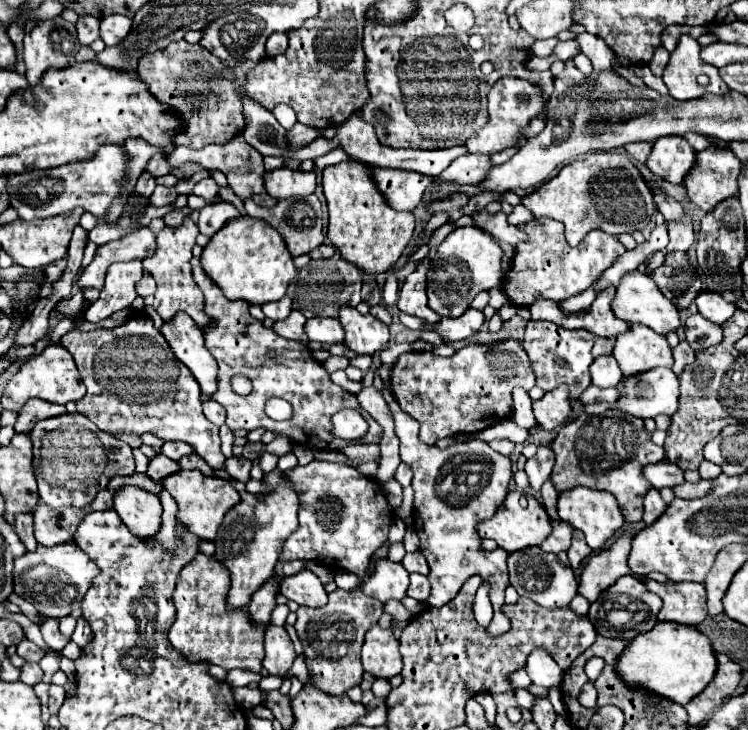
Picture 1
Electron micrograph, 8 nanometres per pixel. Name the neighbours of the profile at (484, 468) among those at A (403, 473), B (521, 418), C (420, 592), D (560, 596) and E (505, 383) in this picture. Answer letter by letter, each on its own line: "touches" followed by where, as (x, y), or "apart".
A: touches (410, 469)
B: apart
C: touches (429, 589)
D: touches (507, 569)
E: touches (409, 415)

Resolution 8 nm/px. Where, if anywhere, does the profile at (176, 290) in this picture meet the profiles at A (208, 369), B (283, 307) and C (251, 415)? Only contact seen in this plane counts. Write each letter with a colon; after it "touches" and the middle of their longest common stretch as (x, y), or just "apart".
A: touches (190, 317)
B: apart
C: touches (203, 300)

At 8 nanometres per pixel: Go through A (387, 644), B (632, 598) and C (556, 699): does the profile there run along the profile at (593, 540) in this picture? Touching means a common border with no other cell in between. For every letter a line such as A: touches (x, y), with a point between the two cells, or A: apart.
A: apart
B: apart
C: apart

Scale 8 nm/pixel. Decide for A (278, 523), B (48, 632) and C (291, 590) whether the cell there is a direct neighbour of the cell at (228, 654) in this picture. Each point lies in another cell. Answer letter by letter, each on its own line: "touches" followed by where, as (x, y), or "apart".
A: touches (229, 585)
B: apart
C: apart

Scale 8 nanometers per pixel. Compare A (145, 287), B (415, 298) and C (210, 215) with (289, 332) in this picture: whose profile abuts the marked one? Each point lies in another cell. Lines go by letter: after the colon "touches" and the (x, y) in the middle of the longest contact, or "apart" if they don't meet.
A: apart
B: apart
C: apart

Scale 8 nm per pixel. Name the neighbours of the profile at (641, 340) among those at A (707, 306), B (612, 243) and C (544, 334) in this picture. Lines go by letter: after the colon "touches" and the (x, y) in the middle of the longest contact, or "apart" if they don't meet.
A: apart
B: apart
C: touches (614, 345)

